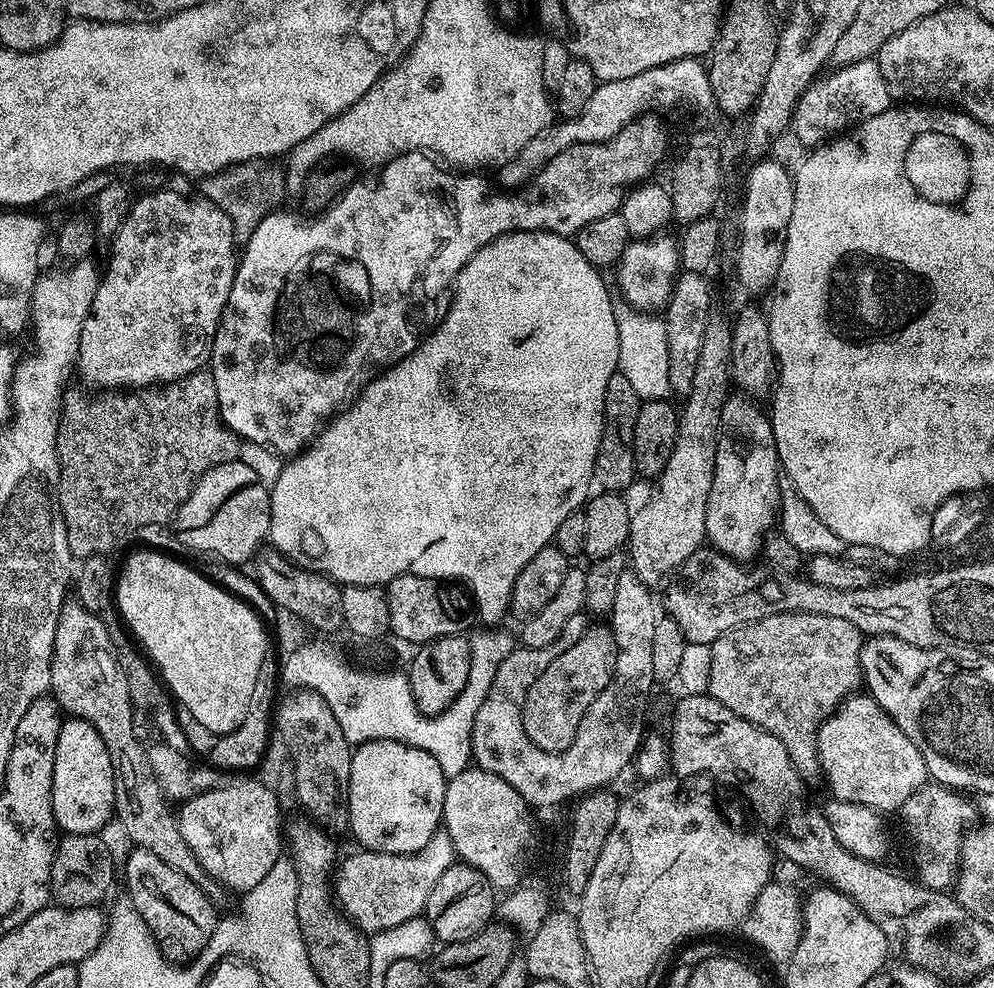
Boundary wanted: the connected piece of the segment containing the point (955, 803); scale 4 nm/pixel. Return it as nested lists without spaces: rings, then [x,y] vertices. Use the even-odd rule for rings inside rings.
[[[926,782],[918,790],[914,790],[914,794],[910,794],[910,798],[906,798],[906,802],[900,807],[898,819],[904,823],[904,832],[908,835],[908,840],[912,843],[912,860],[916,863],[916,872],[919,883],[925,888],[944,890],[947,884],[953,883],[954,877],[962,868],[962,853],[964,851],[964,843],[966,833],[969,831],[968,823],[972,819],[977,818],[978,808],[971,804],[967,795],[961,794],[959,791],[944,787],[943,784],[935,782]]]

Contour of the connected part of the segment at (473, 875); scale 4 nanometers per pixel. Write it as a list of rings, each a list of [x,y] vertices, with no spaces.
[[[454,862],[438,878],[434,890],[430,890],[426,919],[433,937],[440,939],[441,945],[454,942],[466,942],[466,938],[474,938],[488,924],[493,923],[498,912],[498,896],[492,884],[479,870],[463,862]]]

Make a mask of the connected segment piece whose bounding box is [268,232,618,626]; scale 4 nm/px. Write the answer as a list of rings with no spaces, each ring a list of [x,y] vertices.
[[[508,232],[504,236],[494,238],[494,242],[482,246],[482,250],[478,250],[478,254],[474,254],[474,258],[470,258],[470,262],[466,262],[466,266],[462,266],[462,270],[456,275],[454,291],[451,293],[451,295],[453,294],[452,305],[449,306],[444,321],[425,340],[423,337],[417,343],[416,349],[409,356],[397,362],[395,368],[388,368],[383,376],[376,377],[373,383],[365,386],[360,395],[357,396],[355,404],[348,405],[343,412],[331,417],[321,429],[320,435],[303,452],[291,457],[283,465],[277,482],[270,489],[272,501],[270,502],[268,540],[271,547],[280,552],[285,560],[291,561],[296,567],[304,568],[307,572],[318,572],[320,575],[328,577],[329,580],[336,581],[341,586],[346,584],[387,586],[394,578],[398,578],[407,572],[445,582],[459,582],[470,593],[475,615],[477,617],[480,615],[480,620],[484,623],[481,625],[499,625],[496,623],[504,615],[506,617],[509,615],[512,607],[514,584],[518,582],[518,574],[522,574],[526,562],[530,562],[530,558],[534,558],[534,554],[538,554],[538,550],[549,547],[555,541],[559,524],[564,521],[566,514],[577,511],[589,499],[588,487],[593,487],[594,484],[592,471],[598,454],[598,446],[602,442],[606,386],[610,386],[610,378],[618,371],[618,308],[612,305],[612,296],[608,293],[608,284],[600,276],[603,276],[601,269],[594,267],[590,262],[586,262],[586,258],[582,258],[582,254],[569,237],[559,236],[553,232]]]

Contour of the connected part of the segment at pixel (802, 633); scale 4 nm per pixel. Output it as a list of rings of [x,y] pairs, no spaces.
[[[787,612],[786,614],[767,616],[758,622],[743,624],[740,628],[735,628],[726,634],[722,634],[710,645],[709,652],[712,653],[708,656],[708,688],[706,688],[706,692],[707,695],[713,696],[718,702],[722,702],[722,706],[734,710],[734,714],[738,714],[742,718],[754,722],[759,728],[765,728],[767,732],[777,736],[782,742],[782,746],[786,746],[786,750],[790,754],[792,761],[796,763],[796,767],[804,770],[807,769],[806,766],[808,763],[813,763],[816,760],[816,731],[821,721],[826,716],[832,715],[849,696],[853,695],[859,689],[856,687],[861,687],[861,643],[862,633],[853,624],[846,622],[846,618],[830,618],[826,614],[802,614],[801,612]]]

